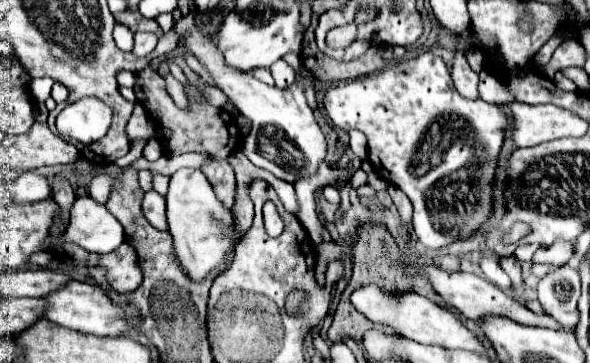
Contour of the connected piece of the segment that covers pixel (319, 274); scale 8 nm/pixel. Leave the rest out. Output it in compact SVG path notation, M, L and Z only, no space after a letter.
M323 242L315 248L315 256L317 256L317 264L315 264L315 280L319 286L325 284L325 270L327 270L327 264L331 260L339 260L343 258L343 248L335 242Z

